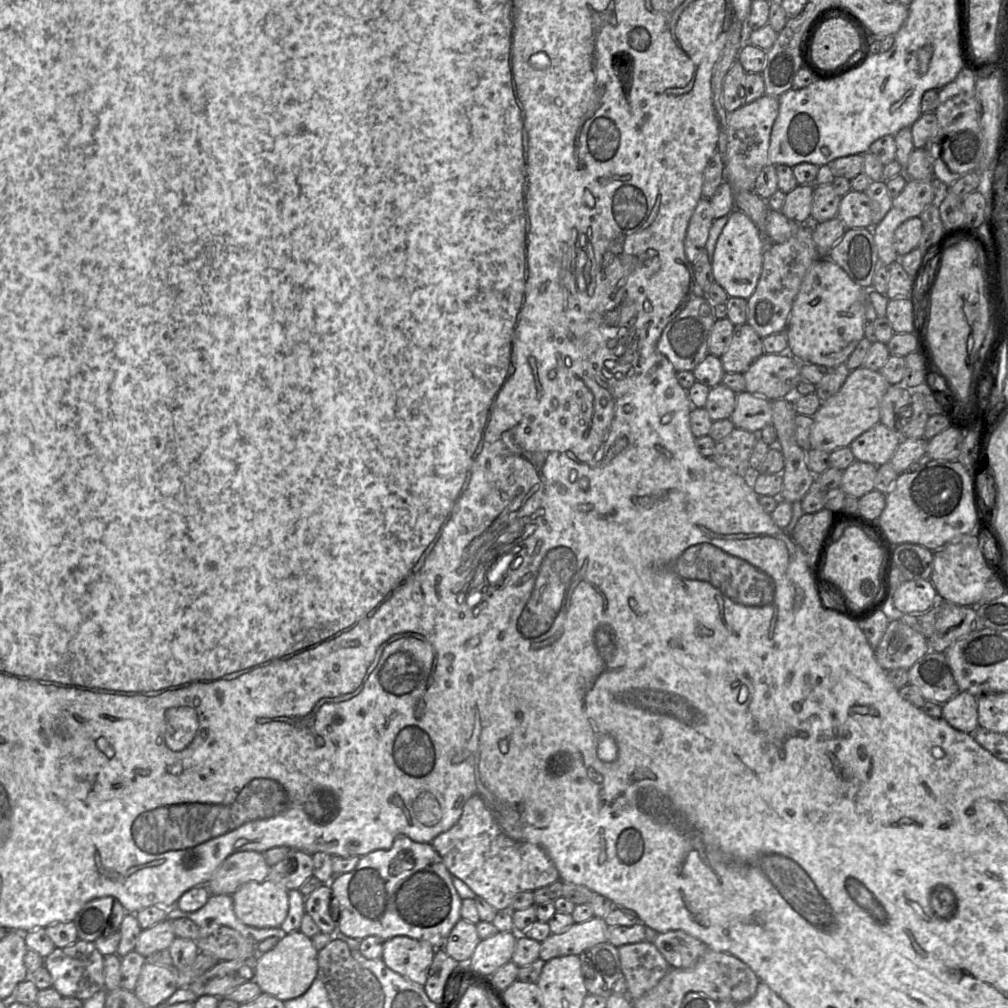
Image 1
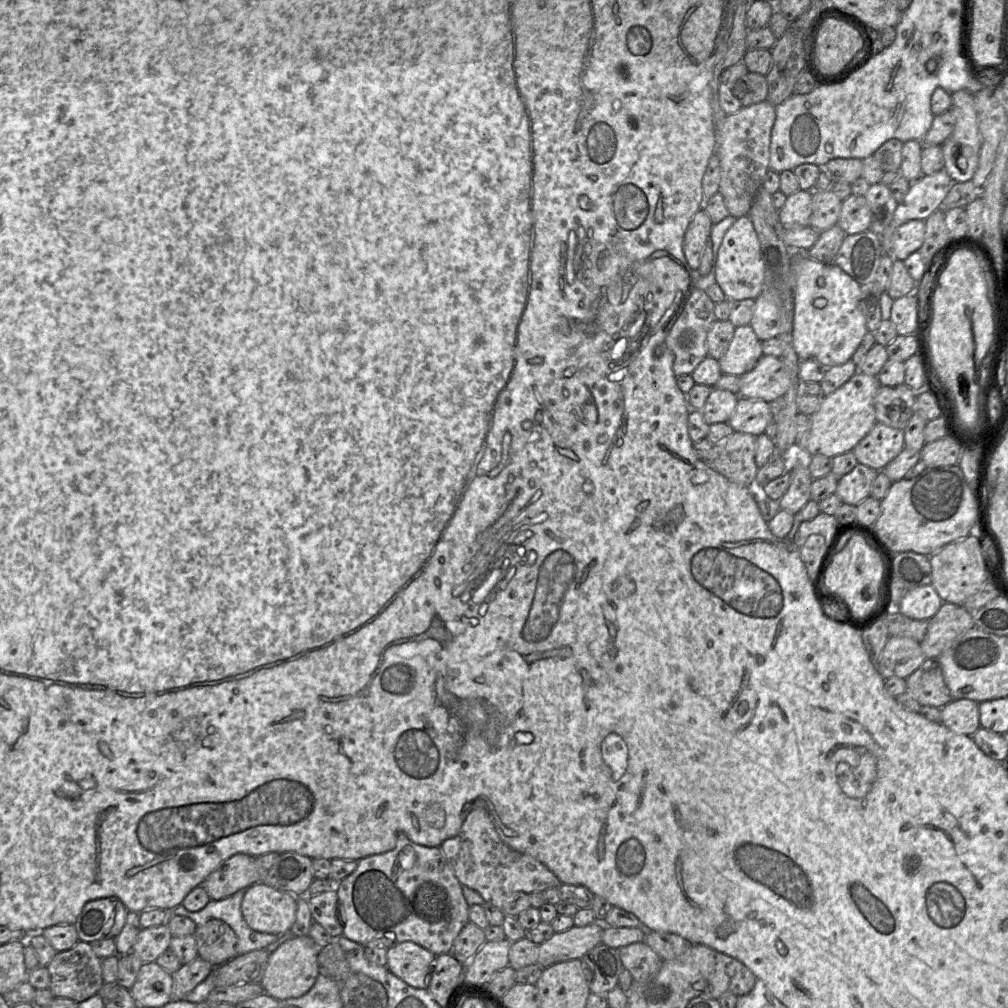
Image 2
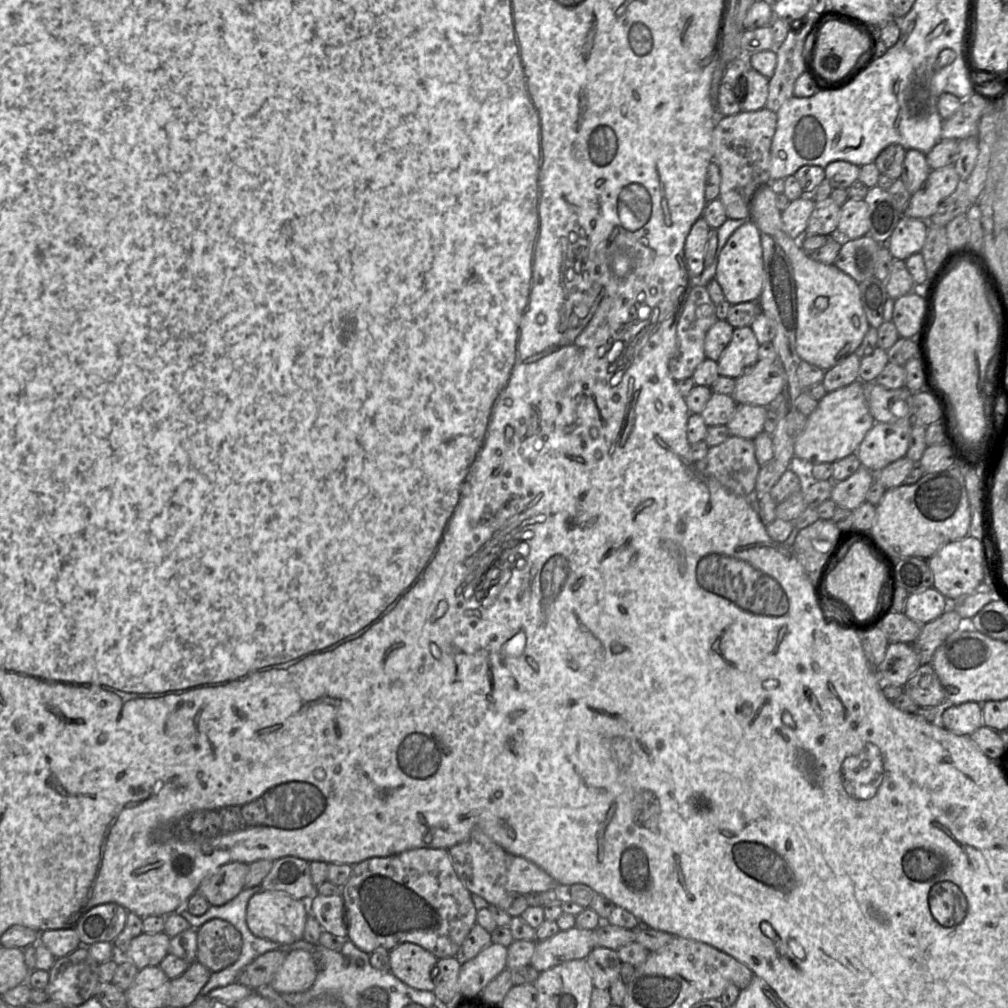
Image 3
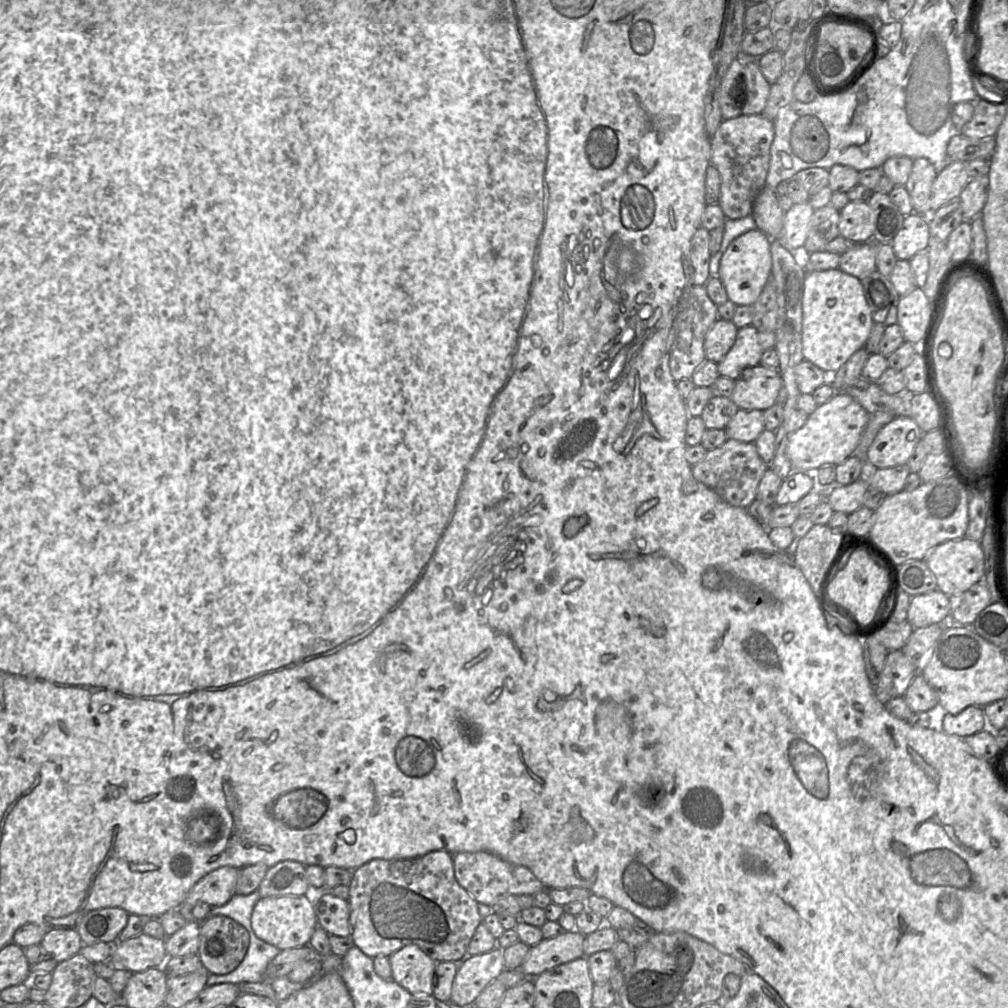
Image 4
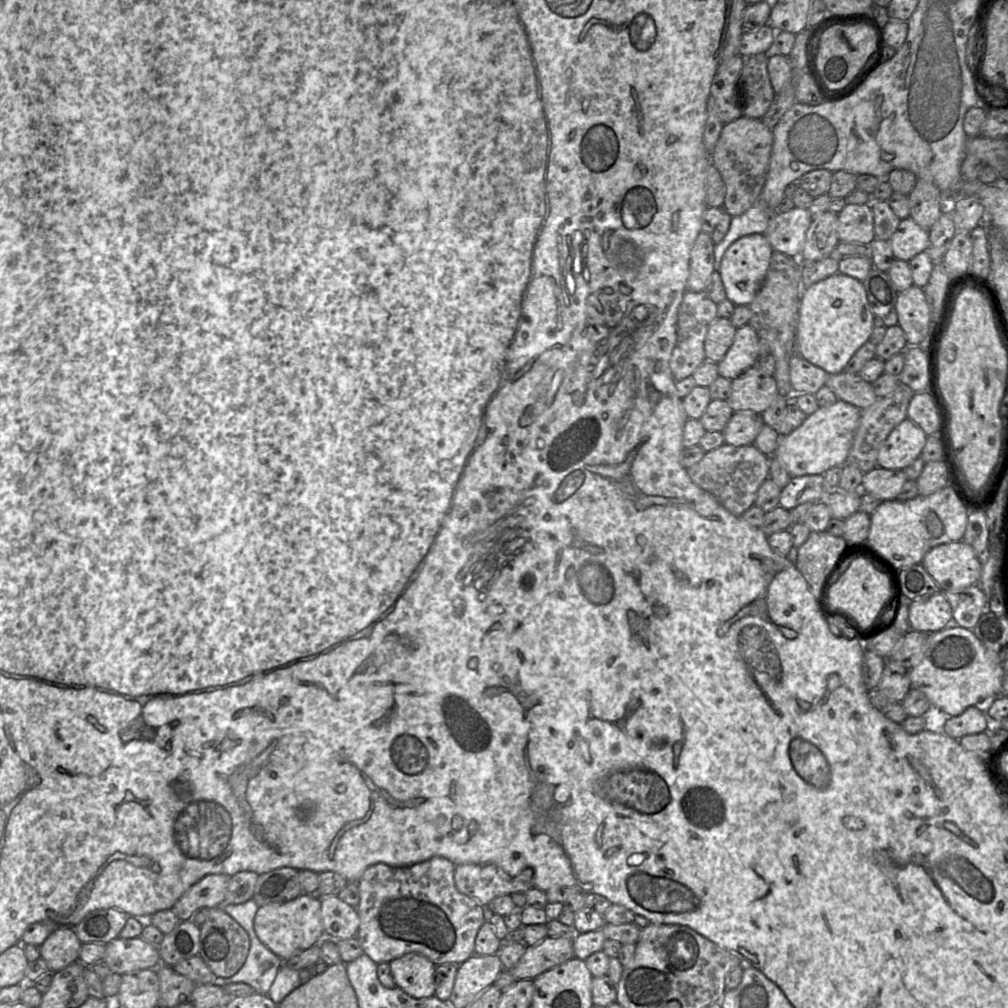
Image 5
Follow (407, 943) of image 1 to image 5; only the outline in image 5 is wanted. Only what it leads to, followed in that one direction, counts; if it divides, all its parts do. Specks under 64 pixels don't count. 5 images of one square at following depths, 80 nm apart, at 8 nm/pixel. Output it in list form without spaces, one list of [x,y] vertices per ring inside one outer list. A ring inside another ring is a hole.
[[[407,953],[389,962],[391,975],[397,987],[414,998],[435,994],[436,965],[418,953]]]

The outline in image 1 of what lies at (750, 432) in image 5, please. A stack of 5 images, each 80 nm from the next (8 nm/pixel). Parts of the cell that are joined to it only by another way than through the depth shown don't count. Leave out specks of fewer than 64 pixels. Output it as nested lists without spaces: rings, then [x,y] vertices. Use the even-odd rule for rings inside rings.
[[[748,391],[738,393],[730,419],[736,428],[759,433],[764,426],[772,423],[772,401]]]

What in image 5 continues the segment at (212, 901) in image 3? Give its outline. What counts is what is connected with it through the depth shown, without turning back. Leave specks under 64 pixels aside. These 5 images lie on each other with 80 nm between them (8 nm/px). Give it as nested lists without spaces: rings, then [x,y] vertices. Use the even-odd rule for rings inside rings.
[[[212,874],[192,885],[174,904],[171,910],[181,920],[191,920],[192,914],[201,907],[222,907],[231,876]]]

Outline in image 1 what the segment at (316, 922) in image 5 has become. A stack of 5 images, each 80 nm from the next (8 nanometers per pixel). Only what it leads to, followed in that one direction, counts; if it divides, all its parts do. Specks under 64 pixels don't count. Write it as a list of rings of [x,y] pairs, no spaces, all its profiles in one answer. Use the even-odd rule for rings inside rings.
[[[269,879],[245,883],[231,895],[234,913],[247,926],[279,928],[288,914],[288,892]]]

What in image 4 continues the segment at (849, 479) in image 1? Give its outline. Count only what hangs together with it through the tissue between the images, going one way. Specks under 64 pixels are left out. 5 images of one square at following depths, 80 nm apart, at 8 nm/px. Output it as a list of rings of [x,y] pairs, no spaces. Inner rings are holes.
[[[865,477],[848,485],[834,485],[826,492],[826,501],[833,511],[851,514],[863,506],[863,498],[868,490]]]

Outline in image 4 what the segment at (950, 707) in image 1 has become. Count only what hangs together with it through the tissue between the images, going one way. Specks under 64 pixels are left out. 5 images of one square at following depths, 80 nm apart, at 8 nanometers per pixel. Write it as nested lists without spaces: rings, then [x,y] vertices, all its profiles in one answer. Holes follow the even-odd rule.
[[[970,705],[958,714],[946,713],[943,719],[943,731],[950,735],[966,737],[985,728],[984,708]]]

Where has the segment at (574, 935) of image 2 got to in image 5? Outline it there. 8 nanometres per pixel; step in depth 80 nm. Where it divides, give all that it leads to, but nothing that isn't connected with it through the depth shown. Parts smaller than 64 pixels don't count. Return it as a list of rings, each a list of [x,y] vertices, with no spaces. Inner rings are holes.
[[[546,937],[541,942],[526,946],[517,964],[507,969],[516,980],[533,980],[541,973],[575,957],[574,938]]]

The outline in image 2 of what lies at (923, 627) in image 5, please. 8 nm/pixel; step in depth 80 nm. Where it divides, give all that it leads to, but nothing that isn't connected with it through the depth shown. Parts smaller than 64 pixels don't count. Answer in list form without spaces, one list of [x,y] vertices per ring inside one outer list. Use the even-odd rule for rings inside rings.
[[[929,584],[909,590],[902,598],[898,611],[917,620],[930,620],[940,609],[943,601]]]

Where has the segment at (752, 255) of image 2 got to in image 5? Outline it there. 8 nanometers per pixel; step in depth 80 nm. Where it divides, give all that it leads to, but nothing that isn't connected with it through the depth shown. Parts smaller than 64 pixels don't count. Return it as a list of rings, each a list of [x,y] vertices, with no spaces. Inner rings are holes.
[[[750,234],[733,242],[725,251],[719,273],[726,298],[735,306],[750,305],[768,272],[774,249],[764,234]]]

